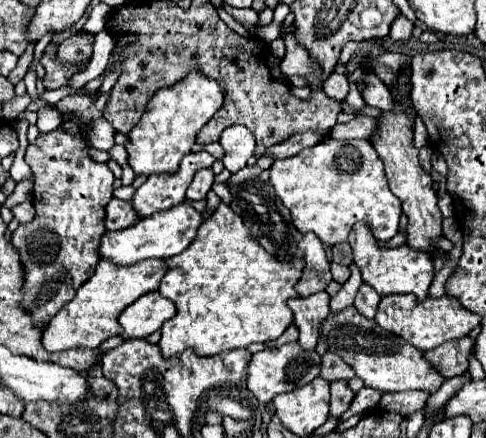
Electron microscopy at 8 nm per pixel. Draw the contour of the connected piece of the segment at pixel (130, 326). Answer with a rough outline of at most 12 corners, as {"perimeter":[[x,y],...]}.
{"perimeter":[[159,292],[129,304],[121,338],[145,338],[175,316]]}

